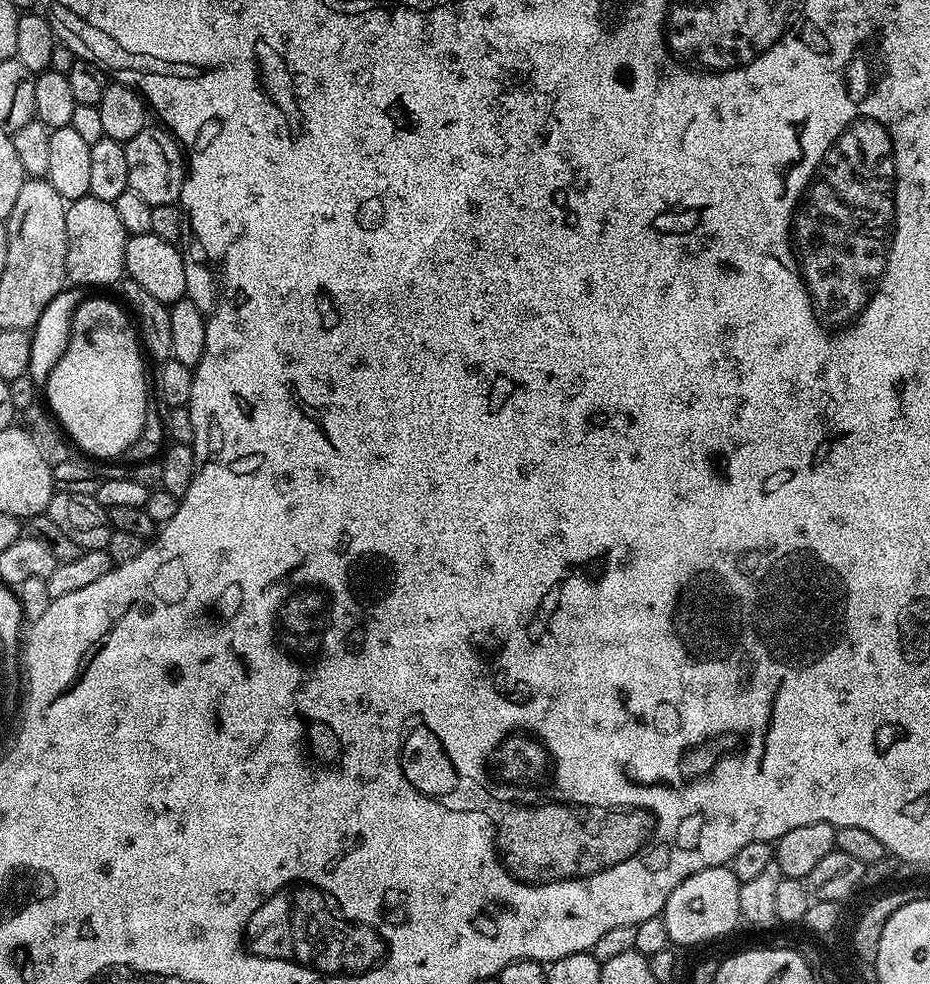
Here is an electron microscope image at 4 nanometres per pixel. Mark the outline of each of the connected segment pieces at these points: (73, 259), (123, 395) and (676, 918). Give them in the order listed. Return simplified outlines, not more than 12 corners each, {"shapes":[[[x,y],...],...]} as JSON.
{"shapes":[[[86,195],[66,214],[66,274],[104,288],[125,275],[115,204]],[[84,298],[46,383],[89,457],[123,457],[150,410],[129,313]],[[698,870],[662,913],[672,944],[692,948],[741,923],[740,879]]]}

